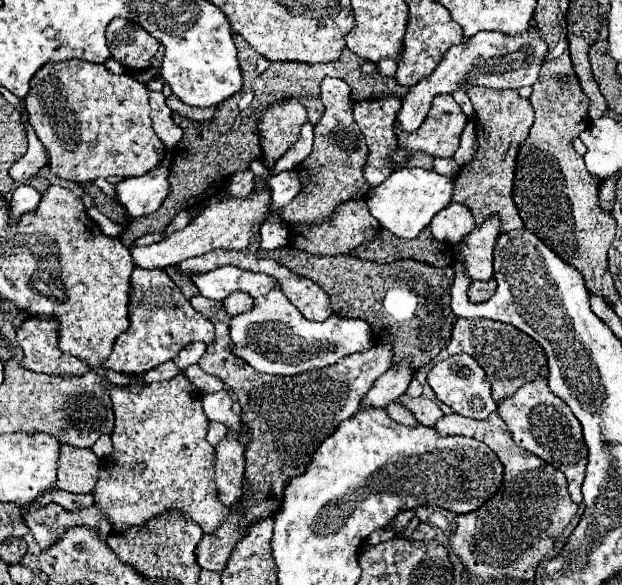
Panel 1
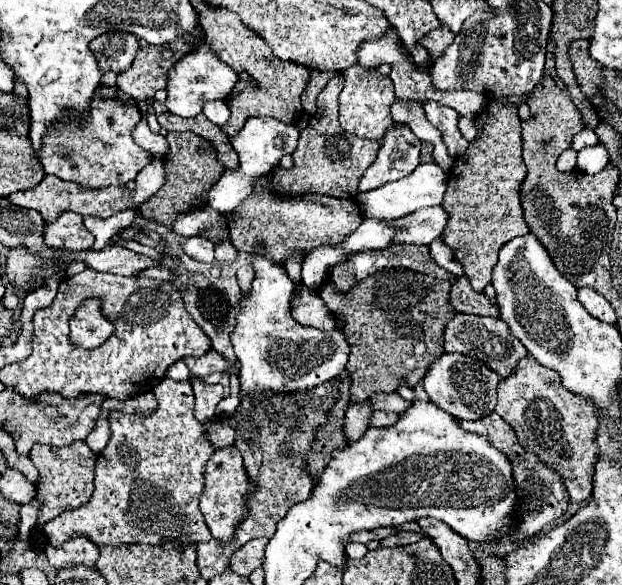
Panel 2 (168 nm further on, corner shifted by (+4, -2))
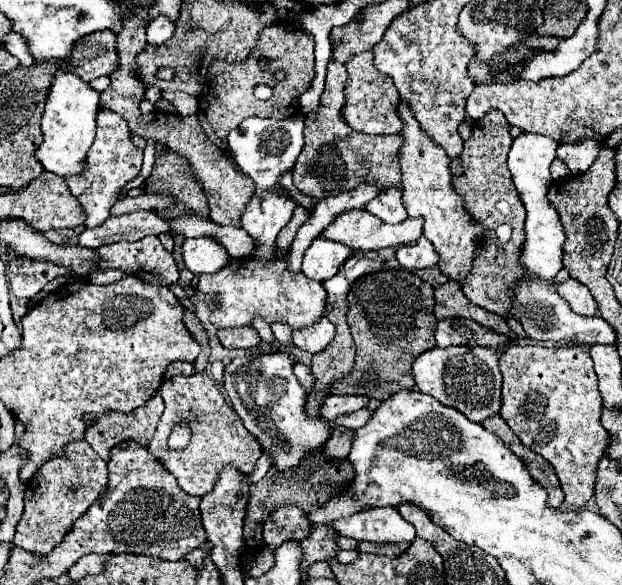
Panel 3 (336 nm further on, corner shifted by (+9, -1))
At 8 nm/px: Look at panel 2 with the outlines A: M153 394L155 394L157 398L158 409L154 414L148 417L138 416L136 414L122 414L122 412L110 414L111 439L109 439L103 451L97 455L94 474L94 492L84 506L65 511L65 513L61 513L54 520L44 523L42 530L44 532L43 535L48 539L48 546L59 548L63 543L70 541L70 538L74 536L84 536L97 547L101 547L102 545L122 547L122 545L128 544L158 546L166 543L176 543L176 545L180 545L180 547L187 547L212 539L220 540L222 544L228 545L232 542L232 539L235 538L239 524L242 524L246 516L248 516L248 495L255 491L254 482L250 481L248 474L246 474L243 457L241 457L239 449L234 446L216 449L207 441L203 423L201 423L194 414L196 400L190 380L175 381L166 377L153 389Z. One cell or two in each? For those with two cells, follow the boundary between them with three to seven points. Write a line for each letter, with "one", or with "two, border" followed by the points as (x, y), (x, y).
A: two, border (216, 449), (205, 464), (204, 487), (198, 504), (212, 538)

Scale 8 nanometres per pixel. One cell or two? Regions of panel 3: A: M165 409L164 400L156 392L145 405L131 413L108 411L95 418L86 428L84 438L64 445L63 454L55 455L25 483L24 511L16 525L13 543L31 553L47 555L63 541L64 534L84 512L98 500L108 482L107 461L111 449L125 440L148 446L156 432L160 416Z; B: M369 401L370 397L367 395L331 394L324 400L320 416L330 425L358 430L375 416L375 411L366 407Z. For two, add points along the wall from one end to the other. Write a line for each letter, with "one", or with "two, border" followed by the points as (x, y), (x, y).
A: two, border (83, 439), (94, 451), (106, 461)
B: two, border (365, 407), (363, 406), (351, 413), (343, 414), (330, 423)

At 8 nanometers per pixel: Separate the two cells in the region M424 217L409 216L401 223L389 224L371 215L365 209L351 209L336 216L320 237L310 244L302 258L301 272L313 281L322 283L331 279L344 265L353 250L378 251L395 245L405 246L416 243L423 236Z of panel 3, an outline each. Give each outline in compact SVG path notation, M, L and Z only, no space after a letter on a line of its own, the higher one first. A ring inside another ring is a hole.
M351 209L336 216L336 220L322 232L324 239L345 243L352 250L378 251L395 245L405 246L416 243L423 236L424 217L409 216L401 223L389 224L371 215L365 209Z
M317 237L304 253L301 272L308 279L322 283L338 273L352 252L345 243Z

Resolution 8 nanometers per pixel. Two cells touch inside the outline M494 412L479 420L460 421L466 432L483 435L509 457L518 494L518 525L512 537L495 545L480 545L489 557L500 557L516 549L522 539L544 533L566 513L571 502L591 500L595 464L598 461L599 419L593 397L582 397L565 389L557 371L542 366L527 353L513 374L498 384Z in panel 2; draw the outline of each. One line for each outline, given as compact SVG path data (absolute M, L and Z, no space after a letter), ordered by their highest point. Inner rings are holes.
M530 353L517 362L513 374L500 379L497 393L498 400L494 412L497 412L513 428L519 444L527 452L536 454L541 462L561 476L563 484L567 488L570 503L581 504L586 500L591 500L593 476L599 451L597 444L599 419L593 397L582 397L574 394L573 391L566 390L560 374L539 364Z
M491 412L479 420L460 421L460 425L466 432L473 432L477 435L483 435L490 444L504 452L509 457L513 468L513 477L516 491L518 494L518 525L512 533L512 537L506 537L495 545L480 545L482 552L489 557L500 557L508 554L512 549L516 549L522 539L544 533L553 527L557 518L566 513L570 505L567 488L563 484L561 476L547 467L544 462L537 458L536 454L527 452L517 439L515 431L497 412Z

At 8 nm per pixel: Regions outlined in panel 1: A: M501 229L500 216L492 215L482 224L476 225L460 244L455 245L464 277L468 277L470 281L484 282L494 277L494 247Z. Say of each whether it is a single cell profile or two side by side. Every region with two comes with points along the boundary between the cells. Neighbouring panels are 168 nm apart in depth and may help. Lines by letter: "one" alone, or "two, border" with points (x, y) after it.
A: one

